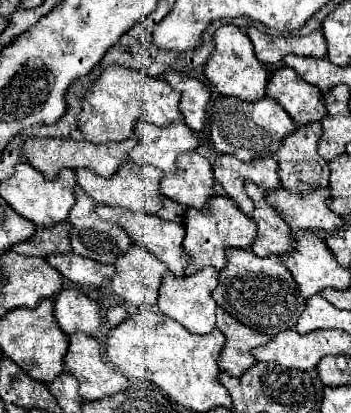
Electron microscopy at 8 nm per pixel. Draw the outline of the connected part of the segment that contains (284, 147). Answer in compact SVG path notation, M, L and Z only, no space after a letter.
M317 121L317 123L307 123L293 129L293 133L289 133L281 141L281 147L277 149L277 163L279 163L277 173L285 189L301 193L301 191L313 191L313 189L321 189L329 185L329 165L317 153L319 139L321 139L321 123Z

